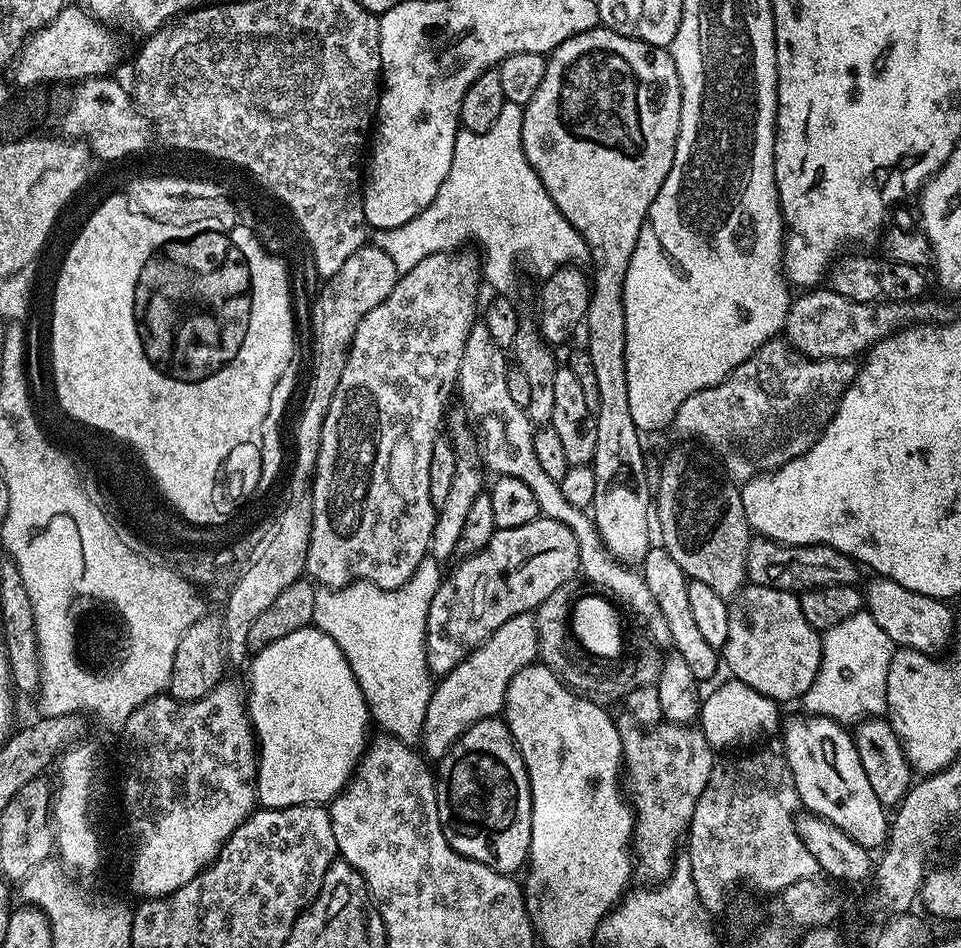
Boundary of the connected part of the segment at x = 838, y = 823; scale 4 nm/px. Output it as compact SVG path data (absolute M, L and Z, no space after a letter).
M804 714L801 717L788 725L785 723L782 728L786 771L792 776L801 805L842 830L858 846L883 849L888 839L890 816L884 813L887 812L885 805L874 794L866 770L862 770L855 739L849 733L847 736L844 733L847 731L828 716Z

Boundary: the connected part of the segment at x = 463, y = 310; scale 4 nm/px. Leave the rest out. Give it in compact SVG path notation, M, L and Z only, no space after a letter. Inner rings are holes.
M453 250L449 253L439 252L427 256L414 266L414 270L403 273L397 279L394 290L362 322L358 322L358 330L354 330L352 345L348 348L346 364L342 366L342 376L338 378L338 386L330 398L330 406L326 410L326 418L322 422L322 434L318 446L316 468L312 471L312 533L308 543L308 557L304 563L307 575L317 585L326 588L344 588L347 584L364 581L376 585L377 588L401 588L411 578L414 570L429 555L428 543L436 525L437 505L430 494L430 474L434 467L432 451L436 448L436 427L444 418L444 407L448 404L448 395L453 395L456 379L460 373L460 362L464 353L466 338L472 325L477 323L476 291L482 285L482 264L477 253ZM336 448L340 448L340 484L336 484Z

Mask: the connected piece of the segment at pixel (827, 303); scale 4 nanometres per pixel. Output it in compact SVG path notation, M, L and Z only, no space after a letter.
M824 286L801 291L799 295L789 303L782 336L799 355L809 360L852 360L867 353L885 336L913 323L913 305L908 302L884 302L875 308L847 300Z

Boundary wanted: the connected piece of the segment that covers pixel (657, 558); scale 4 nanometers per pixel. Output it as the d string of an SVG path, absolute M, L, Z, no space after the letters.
M659 546L649 547L642 557L642 575L646 582L646 590L654 598L662 618L666 618L666 626L670 628L671 647L676 648L679 663L684 664L686 670L692 675L696 682L708 680L716 672L716 660L718 664L718 654L712 649L710 644L702 638L698 631L698 626L694 623L694 618L690 615L690 604L688 598L687 581L683 570L666 554L666 550Z

